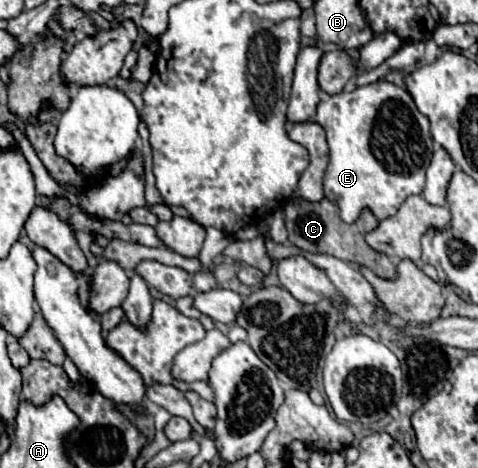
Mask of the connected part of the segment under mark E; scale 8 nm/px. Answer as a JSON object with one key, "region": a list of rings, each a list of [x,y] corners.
{"region":[[[389,81],[357,87],[355,91],[341,91],[337,95],[323,97],[323,101],[317,105],[317,115],[313,121],[325,129],[329,145],[329,165],[323,177],[323,191],[325,197],[339,207],[339,217],[345,223],[355,223],[365,209],[369,209],[379,221],[389,219],[395,215],[395,211],[399,211],[405,197],[421,195],[425,187],[425,169],[433,155],[433,139],[429,141],[427,117],[419,113],[407,91]]]}

